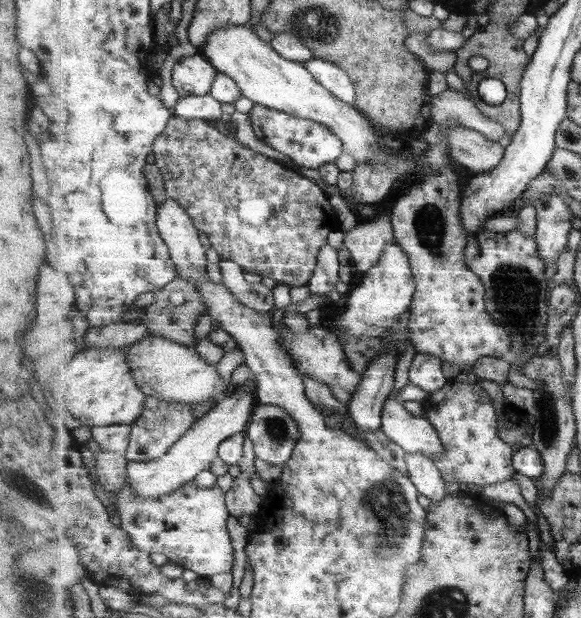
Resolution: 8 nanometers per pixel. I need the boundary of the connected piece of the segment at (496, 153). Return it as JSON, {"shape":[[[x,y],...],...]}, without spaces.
{"shape":[[[462,125],[443,130],[450,157],[475,175],[492,172],[504,160],[506,148],[484,134]]]}

